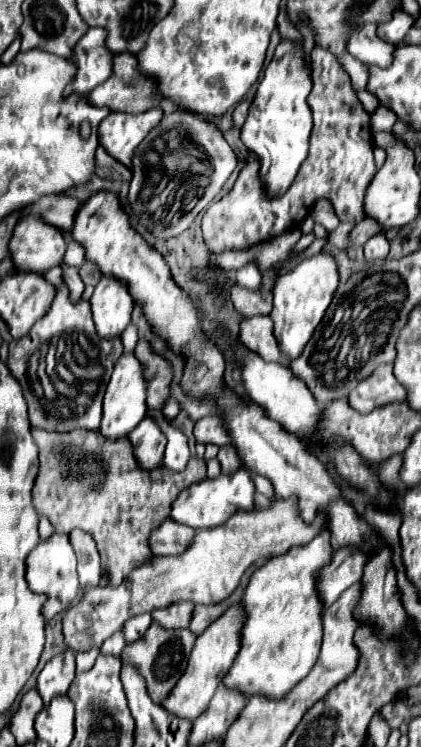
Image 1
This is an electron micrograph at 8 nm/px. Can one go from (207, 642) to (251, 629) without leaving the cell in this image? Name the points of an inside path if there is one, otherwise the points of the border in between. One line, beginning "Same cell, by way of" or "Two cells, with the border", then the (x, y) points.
Two cells, with the border (221, 686), (221, 680), (230, 670), (233, 660), (240, 650), (241, 630), (245, 613), (244, 610), (241, 610), (239, 603)

